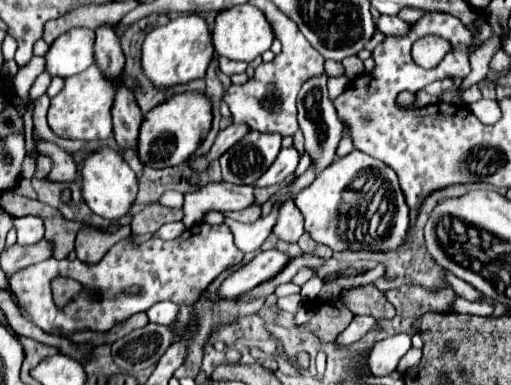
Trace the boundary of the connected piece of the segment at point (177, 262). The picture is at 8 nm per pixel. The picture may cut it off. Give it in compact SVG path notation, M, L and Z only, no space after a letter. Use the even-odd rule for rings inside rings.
M199 223L173 241L151 239L135 243L133 237L135 235L131 233L129 237L113 245L97 265L85 265L79 259L57 261L51 257L29 269L23 269L23 301L19 301L19 305L37 327L53 335L67 335L85 329L109 331L117 323L127 321L135 313L147 311L159 301L193 305L195 301L199 301L209 283L217 275L221 275L223 267L241 263L243 259L243 253L235 247L233 233L227 225ZM57 275L71 277L83 285L83 289L63 309L59 309L51 297L51 279ZM131 285L141 287L143 293L137 297L123 295L123 289ZM93 293L97 293L99 297L93 297Z

